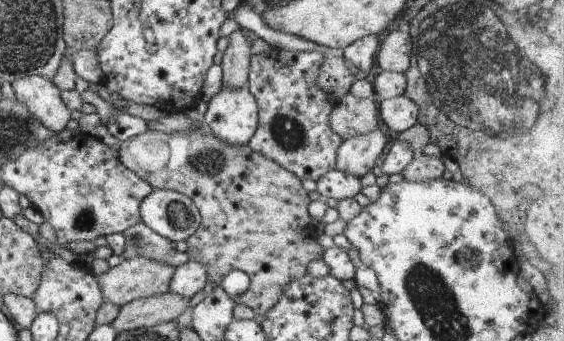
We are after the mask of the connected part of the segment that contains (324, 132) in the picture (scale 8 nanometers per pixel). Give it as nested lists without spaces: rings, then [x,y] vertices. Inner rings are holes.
[[[279,48],[272,52],[267,51],[253,55],[250,58],[247,87],[258,104],[258,125],[248,145],[251,150],[259,151],[271,160],[278,162],[300,180],[310,178],[316,181],[326,172],[335,169],[337,151],[344,141],[330,127],[331,108],[338,100],[318,85],[319,71],[324,60],[323,53],[317,50],[284,51]]]

